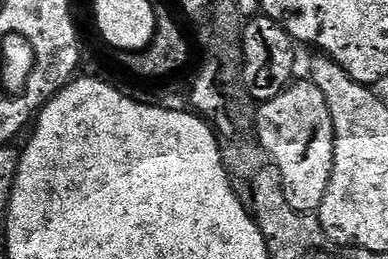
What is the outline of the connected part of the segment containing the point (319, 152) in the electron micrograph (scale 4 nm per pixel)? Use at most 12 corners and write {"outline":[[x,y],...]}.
{"outline":[[308,79],[265,100],[257,142],[286,203],[317,212],[334,156],[324,93]]}

